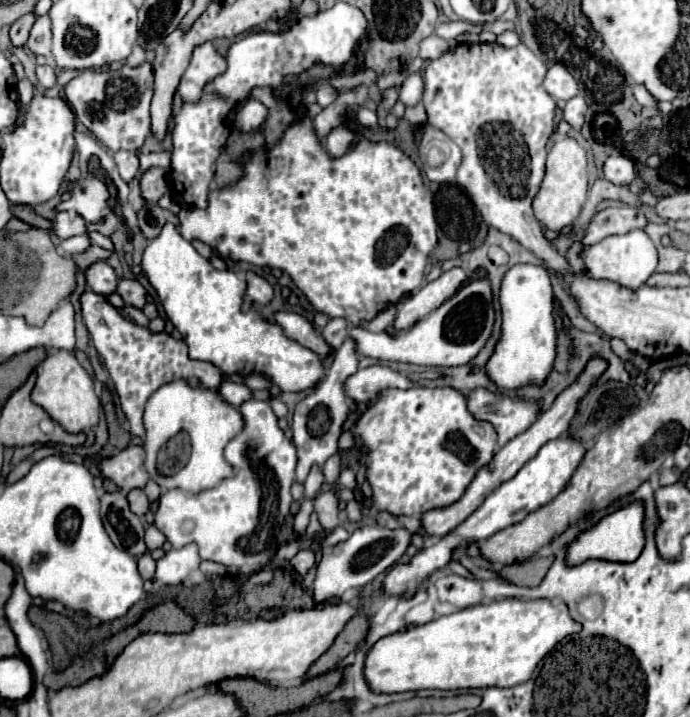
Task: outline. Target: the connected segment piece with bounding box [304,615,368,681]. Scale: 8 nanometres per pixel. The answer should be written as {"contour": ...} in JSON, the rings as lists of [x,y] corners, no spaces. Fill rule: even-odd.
{"contour":[[[354,615],[346,623],[346,627],[338,633],[338,637],[334,639],[332,647],[318,661],[312,663],[312,667],[304,675],[304,681],[314,679],[318,675],[324,675],[330,669],[334,669],[340,659],[344,659],[350,651],[356,649],[356,645],[366,637],[366,631],[368,631],[368,619],[364,615]]]}

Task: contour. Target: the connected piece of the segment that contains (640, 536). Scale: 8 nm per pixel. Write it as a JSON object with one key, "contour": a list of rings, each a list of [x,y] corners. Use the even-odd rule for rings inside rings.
{"contour":[[[632,501],[618,511],[602,517],[596,525],[586,531],[580,531],[572,543],[566,547],[566,565],[574,567],[588,559],[602,559],[602,561],[618,561],[618,563],[632,563],[640,557],[646,537],[644,537],[644,501]]]}

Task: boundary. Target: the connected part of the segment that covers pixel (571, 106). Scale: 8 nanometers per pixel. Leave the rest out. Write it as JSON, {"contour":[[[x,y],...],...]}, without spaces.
{"contour":[[[572,97],[570,101],[566,101],[566,105],[564,105],[564,119],[576,131],[580,131],[582,123],[584,123],[584,113],[586,113],[586,101],[582,97]]]}

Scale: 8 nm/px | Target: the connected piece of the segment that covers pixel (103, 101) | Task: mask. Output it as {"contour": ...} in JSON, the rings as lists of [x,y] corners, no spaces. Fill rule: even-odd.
{"contour":[[[150,61],[138,67],[124,63],[120,69],[90,69],[66,83],[66,101],[76,119],[84,123],[108,149],[138,151],[150,135],[150,101],[154,93],[154,69]]]}

